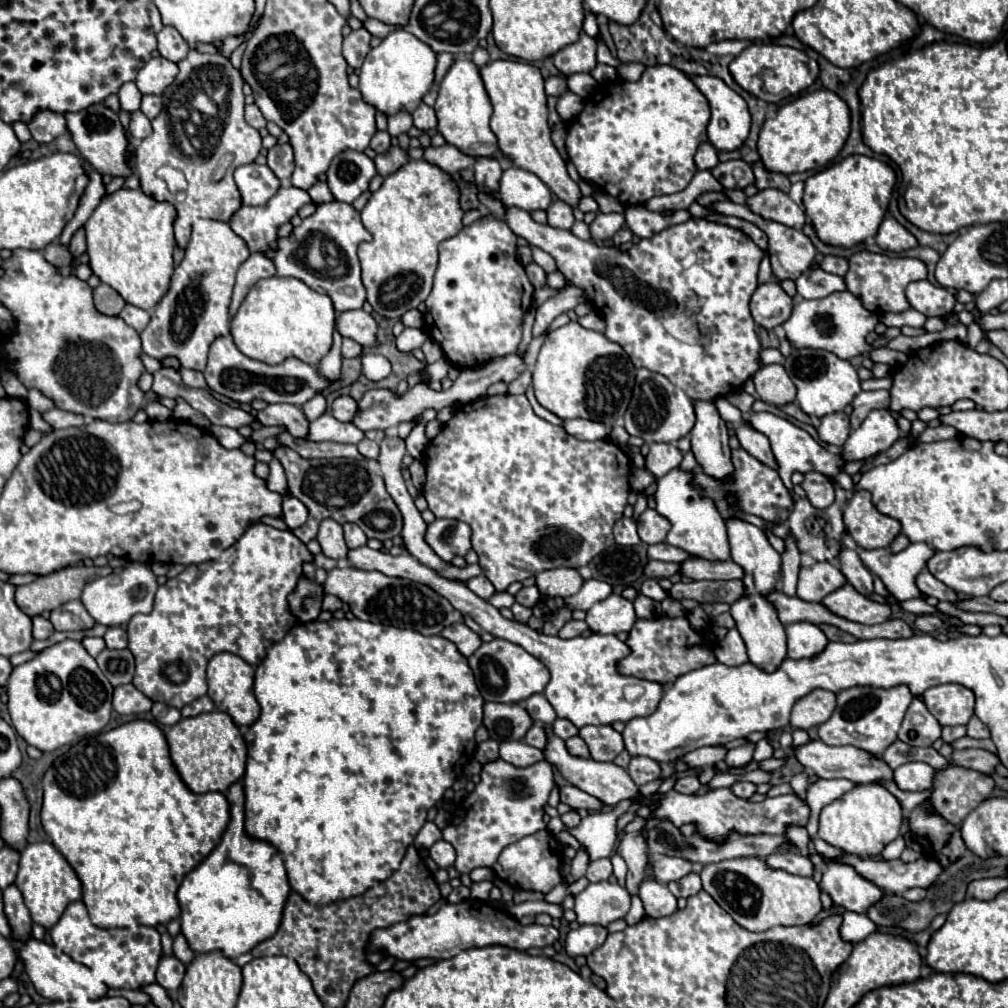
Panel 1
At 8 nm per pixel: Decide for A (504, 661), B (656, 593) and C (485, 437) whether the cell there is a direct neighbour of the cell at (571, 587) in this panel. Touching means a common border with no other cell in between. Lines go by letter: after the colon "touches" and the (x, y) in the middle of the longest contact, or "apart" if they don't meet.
A: apart
B: apart
C: touches (556, 567)

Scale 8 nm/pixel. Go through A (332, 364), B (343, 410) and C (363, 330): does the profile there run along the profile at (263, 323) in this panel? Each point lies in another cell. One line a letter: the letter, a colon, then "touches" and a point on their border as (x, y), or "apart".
A: touches (330, 348)
B: apart
C: touches (335, 321)

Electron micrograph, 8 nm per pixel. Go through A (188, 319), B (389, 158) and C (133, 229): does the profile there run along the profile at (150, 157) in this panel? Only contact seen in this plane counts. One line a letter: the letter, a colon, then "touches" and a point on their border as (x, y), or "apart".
A: touches (203, 218)
B: apart
C: touches (168, 203)

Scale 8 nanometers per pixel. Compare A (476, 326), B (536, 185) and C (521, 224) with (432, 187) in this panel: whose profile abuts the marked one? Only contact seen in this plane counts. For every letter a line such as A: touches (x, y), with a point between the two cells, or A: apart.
A: touches (437, 262)
B: apart
C: apart

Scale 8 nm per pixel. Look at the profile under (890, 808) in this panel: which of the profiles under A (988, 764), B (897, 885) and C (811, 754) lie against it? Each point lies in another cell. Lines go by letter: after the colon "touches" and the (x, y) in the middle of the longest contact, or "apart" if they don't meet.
A: apart
B: touches (859, 855)
C: touches (867, 783)

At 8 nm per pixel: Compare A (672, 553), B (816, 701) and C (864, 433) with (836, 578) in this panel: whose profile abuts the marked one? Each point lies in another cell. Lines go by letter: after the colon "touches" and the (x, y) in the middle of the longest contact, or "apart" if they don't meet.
A: apart
B: apart
C: apart

